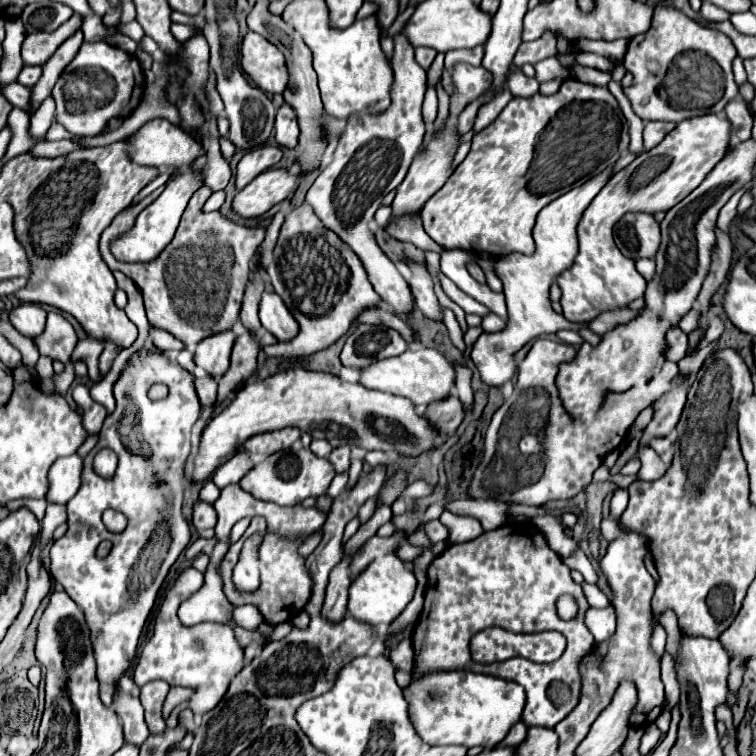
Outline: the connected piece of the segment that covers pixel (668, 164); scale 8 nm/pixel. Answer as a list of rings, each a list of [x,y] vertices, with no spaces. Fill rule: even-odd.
[[[714,114],[680,122],[656,148],[640,154],[630,166],[608,180],[590,202],[578,222],[580,250],[574,264],[558,276],[562,288],[564,316],[572,322],[590,322],[604,310],[626,308],[628,302],[644,296],[646,278],[636,270],[635,260],[624,256],[614,242],[613,228],[624,212],[662,212],[684,200],[704,176],[722,160],[730,144],[728,120]],[[602,260],[608,260],[602,262]]]

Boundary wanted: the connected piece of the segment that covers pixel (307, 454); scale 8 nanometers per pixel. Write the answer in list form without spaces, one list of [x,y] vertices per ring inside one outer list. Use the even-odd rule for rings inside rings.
[[[300,444],[276,452],[272,456],[266,456],[262,462],[258,462],[242,480],[240,486],[248,490],[258,500],[268,500],[280,506],[296,506],[306,498],[318,498],[326,494],[332,478],[336,476],[332,464],[326,458],[318,458],[310,448],[304,448]]]

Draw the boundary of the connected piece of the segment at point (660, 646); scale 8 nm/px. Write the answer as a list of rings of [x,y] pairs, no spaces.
[[[658,622],[658,630],[652,634],[652,650],[658,652],[658,660],[664,656],[664,646],[666,646],[666,630]]]

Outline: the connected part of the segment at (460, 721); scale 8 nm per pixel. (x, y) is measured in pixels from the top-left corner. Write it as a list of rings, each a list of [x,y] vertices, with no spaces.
[[[436,672],[412,680],[404,690],[410,704],[410,716],[420,738],[430,744],[456,744],[456,746],[484,746],[494,748],[504,740],[508,730],[520,720],[524,708],[524,690],[508,680],[474,674],[474,672]]]

